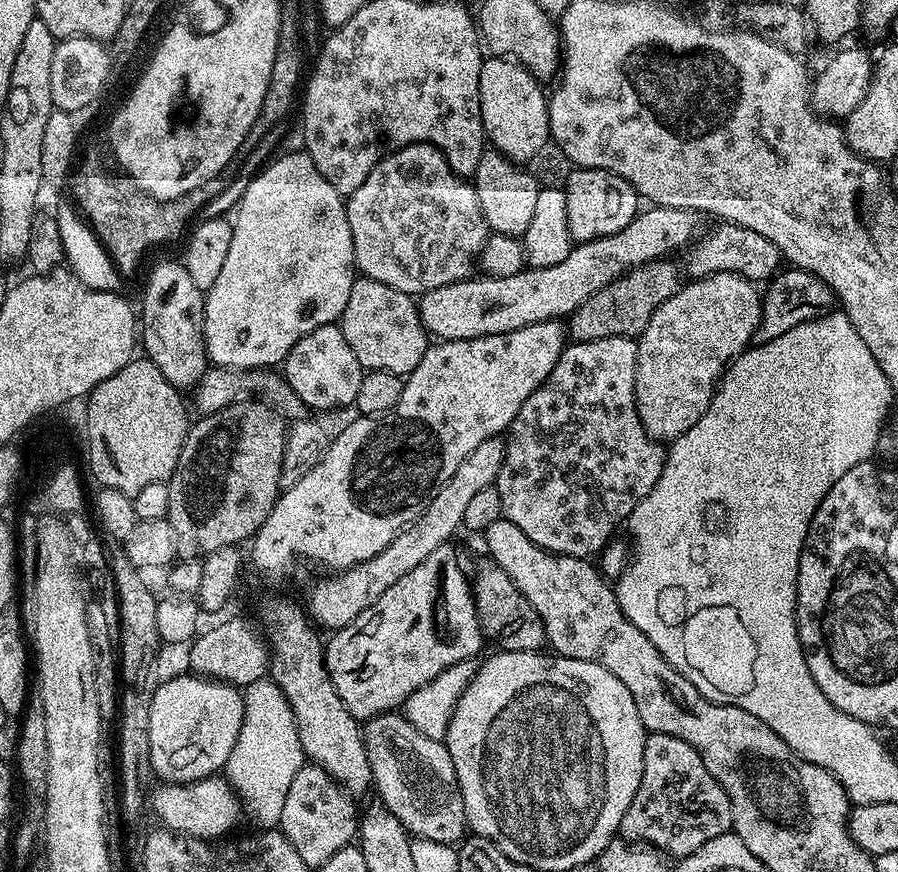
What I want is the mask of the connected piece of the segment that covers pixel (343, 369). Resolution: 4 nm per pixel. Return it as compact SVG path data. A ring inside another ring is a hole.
M339 323L318 326L318 330L310 330L310 334L298 338L282 365L283 378L294 394L302 398L307 408L320 412L355 405L365 371L358 358L354 358L354 350L346 343L346 334L342 334Z

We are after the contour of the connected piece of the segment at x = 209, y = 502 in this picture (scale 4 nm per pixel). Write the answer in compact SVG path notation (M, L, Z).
M241 398L220 412L200 416L197 421L189 427L182 454L178 454L176 468L166 482L170 490L166 519L172 523L176 555L181 560L200 560L214 550L222 550L222 546L240 546L243 540L251 541L282 491L280 475L289 425L271 404L259 398Z

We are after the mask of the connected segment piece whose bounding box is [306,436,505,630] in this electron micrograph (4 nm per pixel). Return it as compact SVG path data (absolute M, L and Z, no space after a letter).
M500 436L486 438L486 442L479 444L462 461L462 466L454 470L451 478L428 501L424 508L424 515L418 516L416 521L401 530L394 538L394 542L386 546L386 550L382 550L374 558L358 566L325 575L328 576L325 580L318 581L308 592L307 615L321 629L322 627L328 628L327 630L345 628L347 624L354 622L354 618L358 618L358 614L362 614L362 610L374 606L374 602L378 602L378 598L382 598L382 594L386 594L386 590L390 590L390 586L394 586L398 578L410 574L410 570L414 570L418 562L430 558L430 554L434 554L438 546L449 543L453 539L451 536L456 531L461 531L468 503L479 492L495 485L498 470L502 470L504 446L505 441Z

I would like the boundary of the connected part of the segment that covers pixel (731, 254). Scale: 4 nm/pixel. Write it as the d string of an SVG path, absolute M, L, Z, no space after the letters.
M716 222L712 229L705 231L683 253L683 267L689 277L699 278L713 276L719 272L729 272L744 276L753 282L767 282L781 271L782 257L778 246L770 242L770 238L762 238L762 234L754 234L754 230L746 230L746 226L738 226L727 222Z

